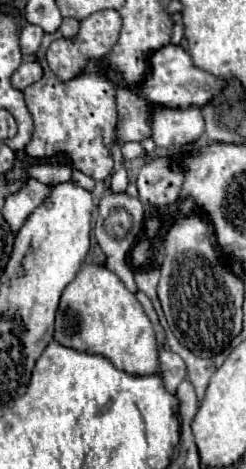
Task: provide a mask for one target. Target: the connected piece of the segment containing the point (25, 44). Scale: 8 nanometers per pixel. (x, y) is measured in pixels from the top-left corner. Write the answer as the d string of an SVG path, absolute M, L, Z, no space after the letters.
M28 24L26 28L22 28L22 32L20 32L22 54L36 54L36 50L38 50L38 46L42 42L42 36L44 36L44 30L40 26Z

